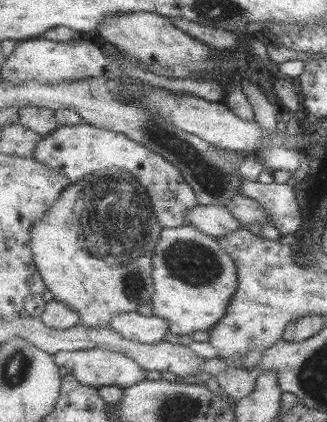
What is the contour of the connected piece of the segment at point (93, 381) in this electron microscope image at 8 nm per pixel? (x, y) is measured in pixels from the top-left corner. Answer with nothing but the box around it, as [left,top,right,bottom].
[56,348,145,389]

